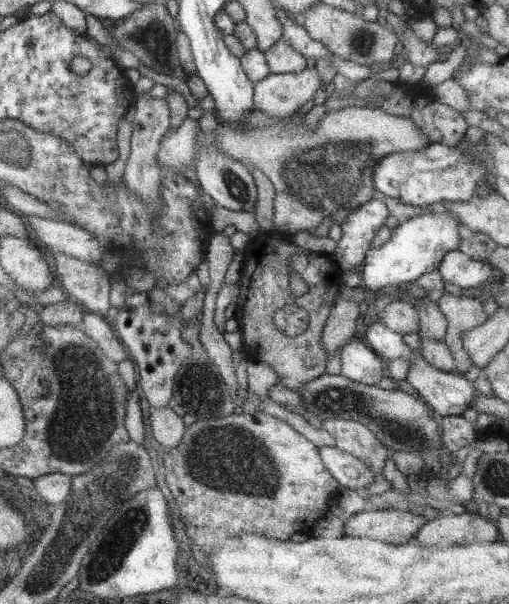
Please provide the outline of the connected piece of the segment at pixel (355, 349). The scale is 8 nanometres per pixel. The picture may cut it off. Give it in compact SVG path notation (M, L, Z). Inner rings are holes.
M353 337L340 351L340 373L348 380L376 385L386 375L385 361L369 345Z

